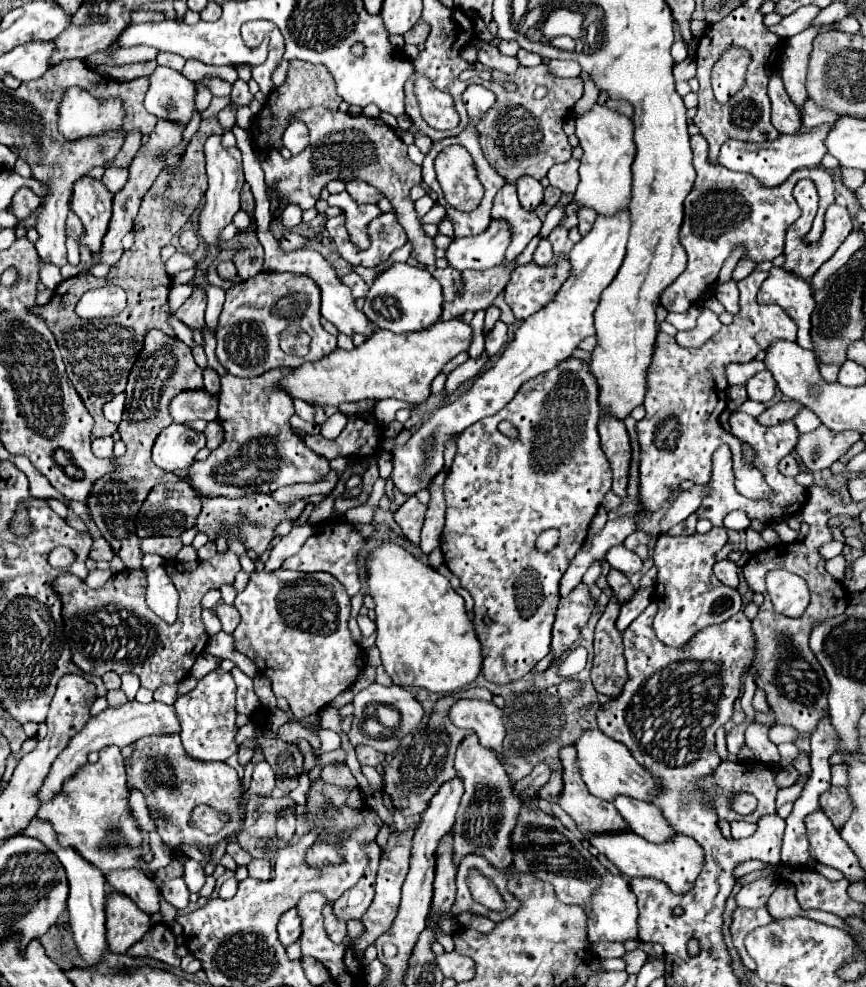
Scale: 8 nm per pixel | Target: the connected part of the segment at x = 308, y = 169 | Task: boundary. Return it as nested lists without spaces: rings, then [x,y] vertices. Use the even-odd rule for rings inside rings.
[[[323,106],[307,108],[295,112],[291,120],[301,120],[309,128],[309,146],[285,160],[281,154],[261,154],[261,168],[265,172],[265,184],[269,190],[275,192],[281,204],[297,204],[301,210],[313,208],[319,200],[319,192],[331,180],[363,180],[377,190],[393,204],[395,216],[403,230],[413,242],[413,258],[421,264],[433,266],[435,264],[435,246],[433,238],[425,236],[423,226],[415,214],[413,200],[409,198],[409,190],[415,184],[421,184],[421,166],[413,164],[407,156],[407,144],[391,130],[381,118],[367,118],[367,116],[351,116],[339,110],[327,110]]]

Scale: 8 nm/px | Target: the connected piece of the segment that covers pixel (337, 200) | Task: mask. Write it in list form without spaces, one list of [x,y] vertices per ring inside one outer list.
[[[347,192],[331,194],[327,199],[327,203],[329,206],[338,206],[345,212],[345,216],[347,216],[347,222],[345,224],[347,224],[349,240],[357,248],[365,250],[369,246],[369,232],[367,232],[367,228],[369,228],[369,224],[377,216],[383,214],[379,210],[379,206],[377,204],[357,204]]]

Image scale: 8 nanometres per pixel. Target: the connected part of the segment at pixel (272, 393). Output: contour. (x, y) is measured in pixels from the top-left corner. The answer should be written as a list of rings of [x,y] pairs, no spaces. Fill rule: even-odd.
[[[275,368],[251,380],[229,374],[221,378],[219,422],[225,430],[225,440],[205,462],[193,462],[189,468],[189,480],[201,496],[239,498],[255,490],[271,494],[281,486],[327,478],[329,462],[303,446],[291,432],[289,418],[295,413],[294,406],[291,397],[279,388],[279,380],[287,372],[289,368]]]

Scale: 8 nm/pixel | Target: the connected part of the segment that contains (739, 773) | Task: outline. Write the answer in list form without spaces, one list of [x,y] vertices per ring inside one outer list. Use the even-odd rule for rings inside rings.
[[[721,762],[713,776],[699,780],[699,786],[705,788],[705,790],[709,790],[709,792],[713,792],[715,796],[717,796],[717,790],[723,790],[723,794],[717,796],[715,802],[713,802],[713,806],[715,806],[715,810],[717,810],[717,814],[719,814],[721,820],[729,820],[729,822],[733,822],[733,820],[747,820],[747,822],[753,822],[753,824],[761,816],[773,814],[773,810],[775,810],[775,796],[777,796],[777,790],[779,790],[777,784],[775,784],[775,770],[771,770],[769,766],[765,766],[761,762],[745,762],[745,764],[741,764],[741,762]],[[739,792],[753,794],[759,800],[759,806],[757,806],[757,810],[753,814],[741,816],[741,814],[735,814],[731,810],[731,798],[735,794],[739,794]]]

